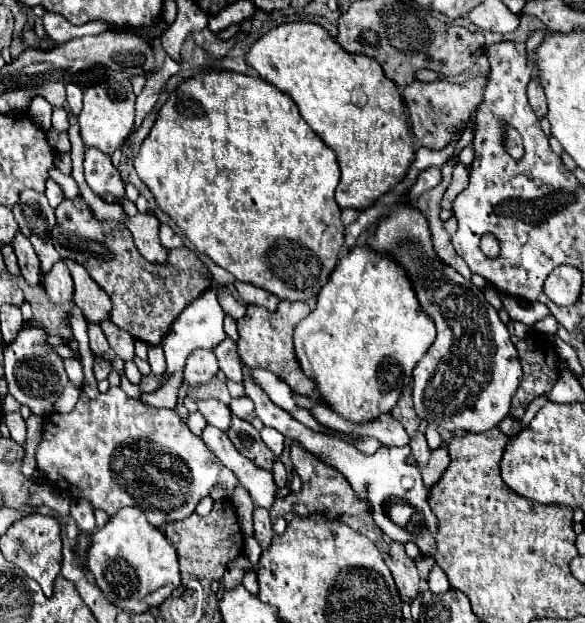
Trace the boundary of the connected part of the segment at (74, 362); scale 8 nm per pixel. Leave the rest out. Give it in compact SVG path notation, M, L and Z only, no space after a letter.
M65 358L63 364L65 364L65 372L67 372L69 380L77 388L81 388L81 384L83 384L83 366L81 366L81 362L77 358Z

